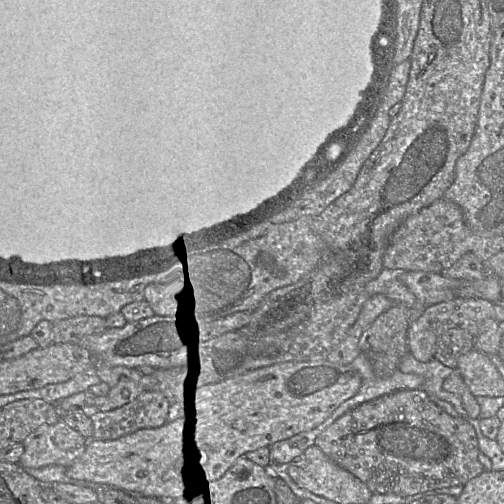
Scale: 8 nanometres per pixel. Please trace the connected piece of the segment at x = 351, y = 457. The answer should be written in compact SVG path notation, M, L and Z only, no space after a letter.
M422 389L400 390L360 404L322 432L315 446L378 494L407 497L437 488L464 486L486 471L478 459L474 427L446 413Z

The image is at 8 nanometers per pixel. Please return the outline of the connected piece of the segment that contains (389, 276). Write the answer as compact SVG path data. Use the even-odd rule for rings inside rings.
M383 268L380 274L365 285L370 296L383 294L395 303L406 305L408 308L417 303L414 294L400 281L400 276L406 270Z

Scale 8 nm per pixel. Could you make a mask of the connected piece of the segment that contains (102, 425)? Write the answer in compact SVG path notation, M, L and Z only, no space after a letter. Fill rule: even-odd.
M145 390L120 407L94 413L93 437L109 440L141 428L159 427L167 420L169 404L164 394Z

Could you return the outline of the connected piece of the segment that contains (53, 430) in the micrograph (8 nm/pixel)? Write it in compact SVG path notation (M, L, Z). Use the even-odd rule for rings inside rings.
M59 420L55 425L49 426L43 424L25 440L25 453L21 458L20 471L18 472L21 472L25 476L34 477L34 480L37 480L43 485L72 481L66 474L67 468L82 453L86 443L87 440L78 431L69 427L62 420Z

